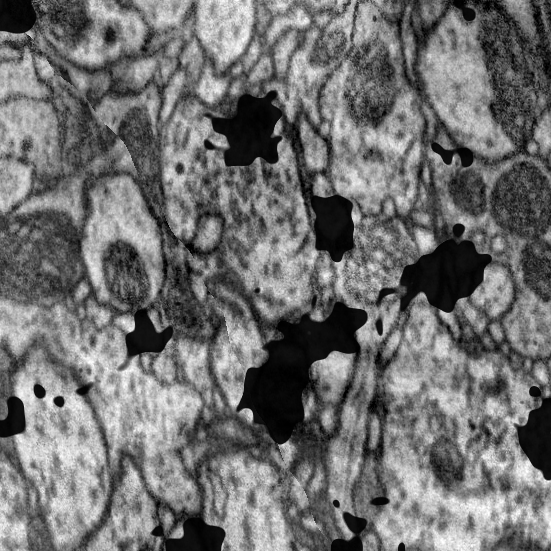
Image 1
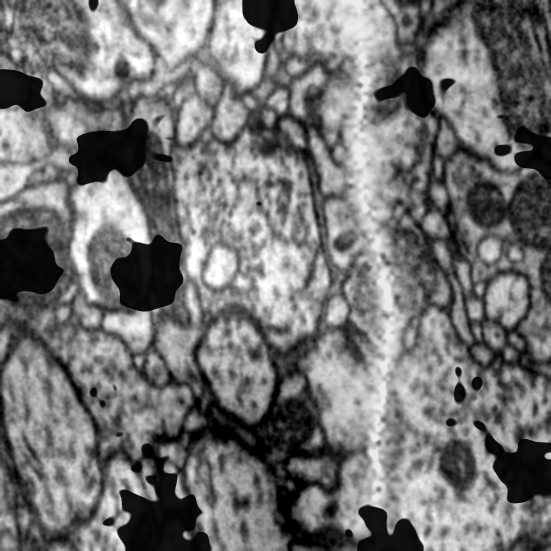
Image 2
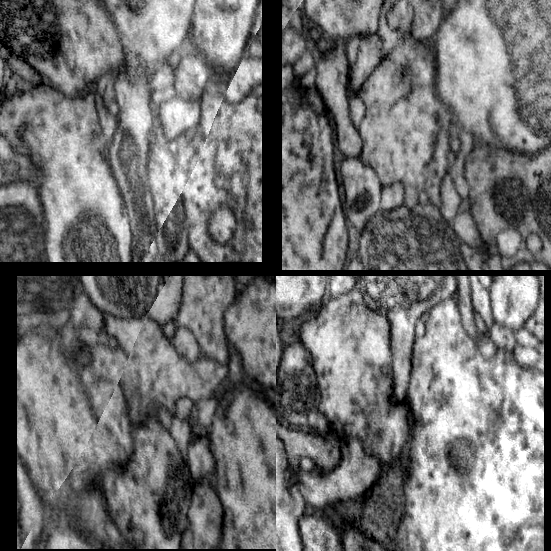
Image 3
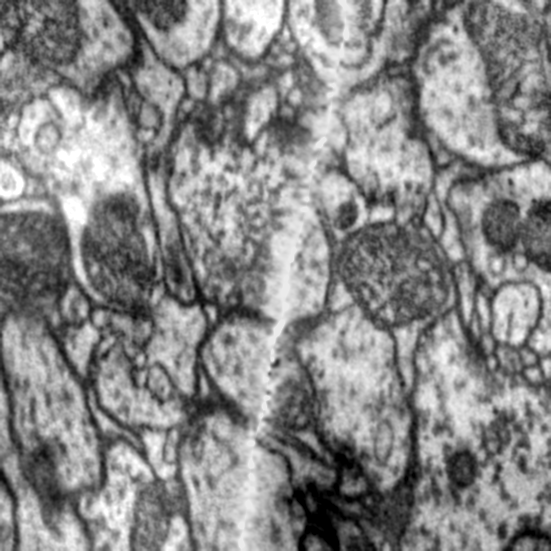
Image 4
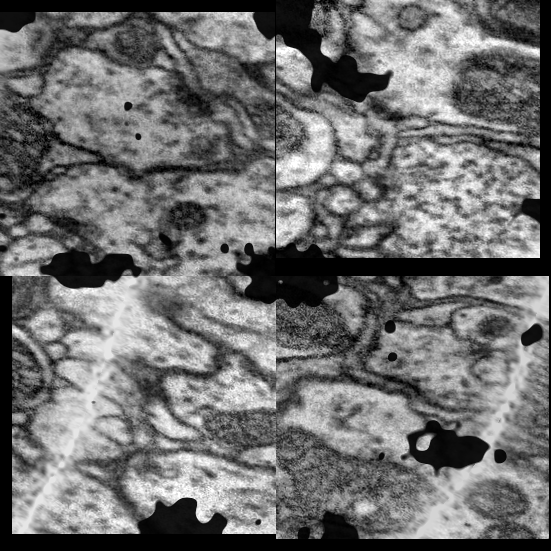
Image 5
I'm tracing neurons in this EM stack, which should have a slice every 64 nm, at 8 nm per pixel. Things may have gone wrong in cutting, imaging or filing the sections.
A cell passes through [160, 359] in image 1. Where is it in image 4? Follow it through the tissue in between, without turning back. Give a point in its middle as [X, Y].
[159, 382]

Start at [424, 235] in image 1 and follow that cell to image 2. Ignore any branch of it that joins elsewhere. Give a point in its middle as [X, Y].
[441, 252]

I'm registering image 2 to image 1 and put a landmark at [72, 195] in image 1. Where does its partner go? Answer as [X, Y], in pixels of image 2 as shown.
[62, 191]

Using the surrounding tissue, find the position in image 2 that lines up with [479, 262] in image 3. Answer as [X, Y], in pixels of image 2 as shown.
[462, 276]

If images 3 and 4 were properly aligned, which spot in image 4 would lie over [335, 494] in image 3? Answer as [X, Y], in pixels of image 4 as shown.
[333, 506]

